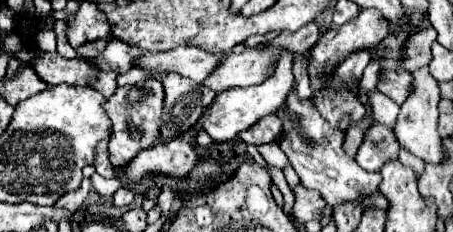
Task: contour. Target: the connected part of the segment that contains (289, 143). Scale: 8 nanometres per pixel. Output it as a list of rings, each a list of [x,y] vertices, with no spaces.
[[[296,82],[292,86],[292,96],[288,96],[288,104],[284,104],[284,108],[276,116],[280,116],[280,120],[284,120],[284,130],[278,138],[278,146],[288,156],[290,164],[294,166],[294,170],[300,176],[300,182],[306,188],[318,190],[322,194],[322,198],[326,200],[326,204],[330,204],[330,206],[362,200],[362,196],[364,196],[364,200],[362,200],[364,208],[376,206],[376,208],[388,210],[388,200],[378,192],[380,174],[366,172],[364,168],[360,168],[356,164],[354,158],[350,158],[344,152],[344,148],[342,148],[344,134],[340,130],[334,130],[320,116],[320,112],[316,112],[312,98],[300,100],[296,96]]]

